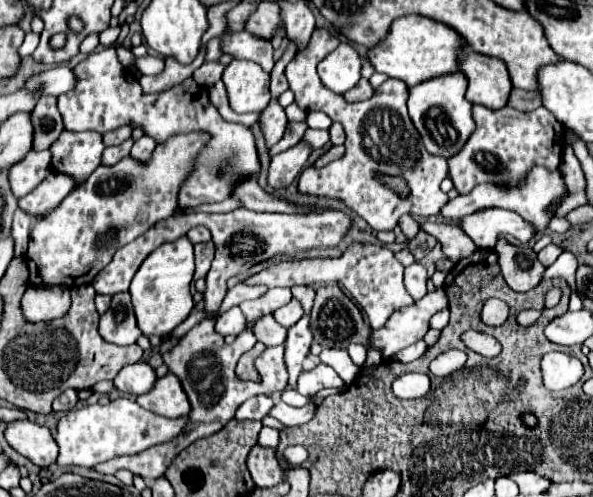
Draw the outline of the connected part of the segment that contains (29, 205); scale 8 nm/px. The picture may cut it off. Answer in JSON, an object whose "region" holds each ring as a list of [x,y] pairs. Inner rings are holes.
{"region":[[[54,170],[44,178],[44,182],[40,182],[34,192],[30,192],[28,196],[18,200],[18,206],[28,212],[30,216],[36,214],[48,214],[50,210],[54,210],[64,198],[66,194],[74,188],[74,182],[70,182],[70,178],[66,178],[64,174],[54,174]]]}

